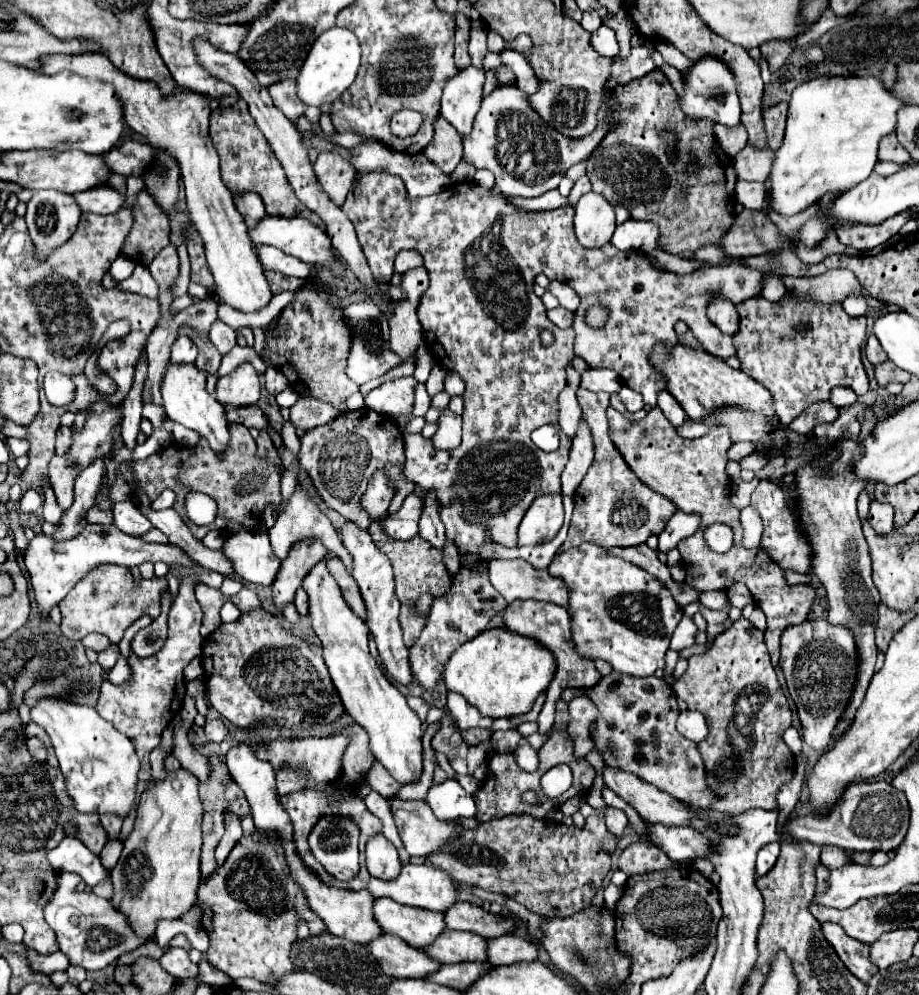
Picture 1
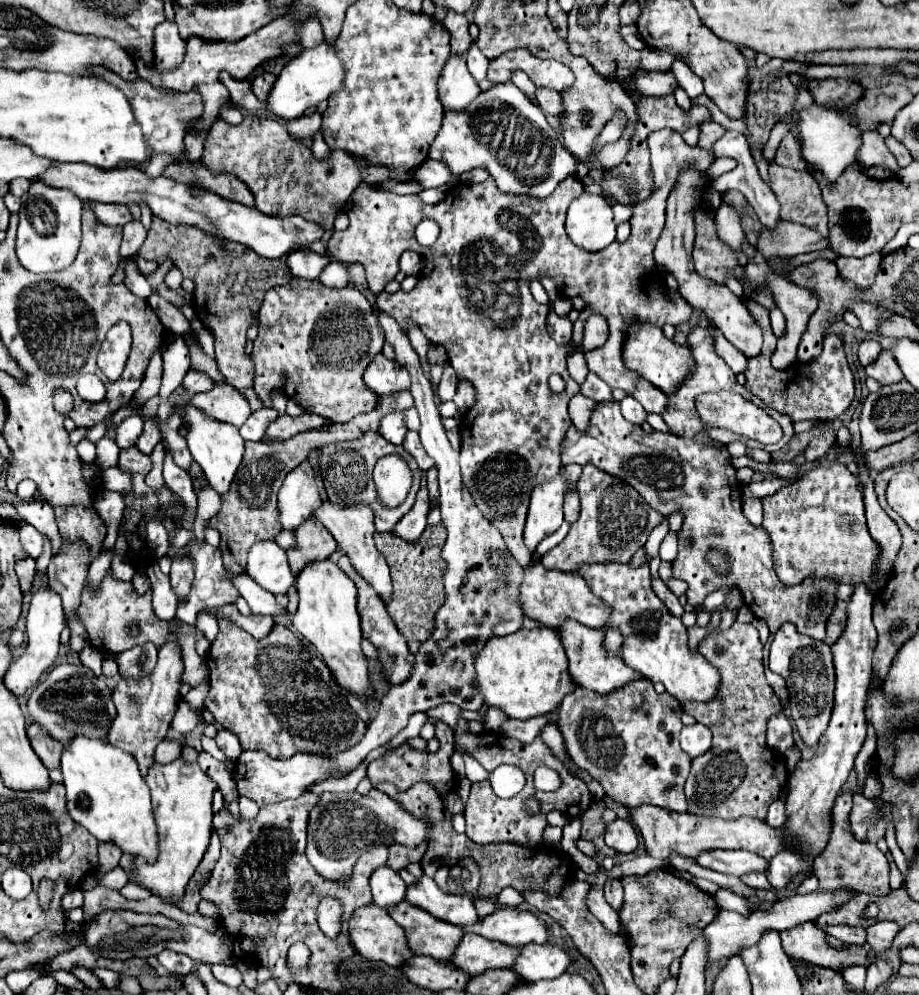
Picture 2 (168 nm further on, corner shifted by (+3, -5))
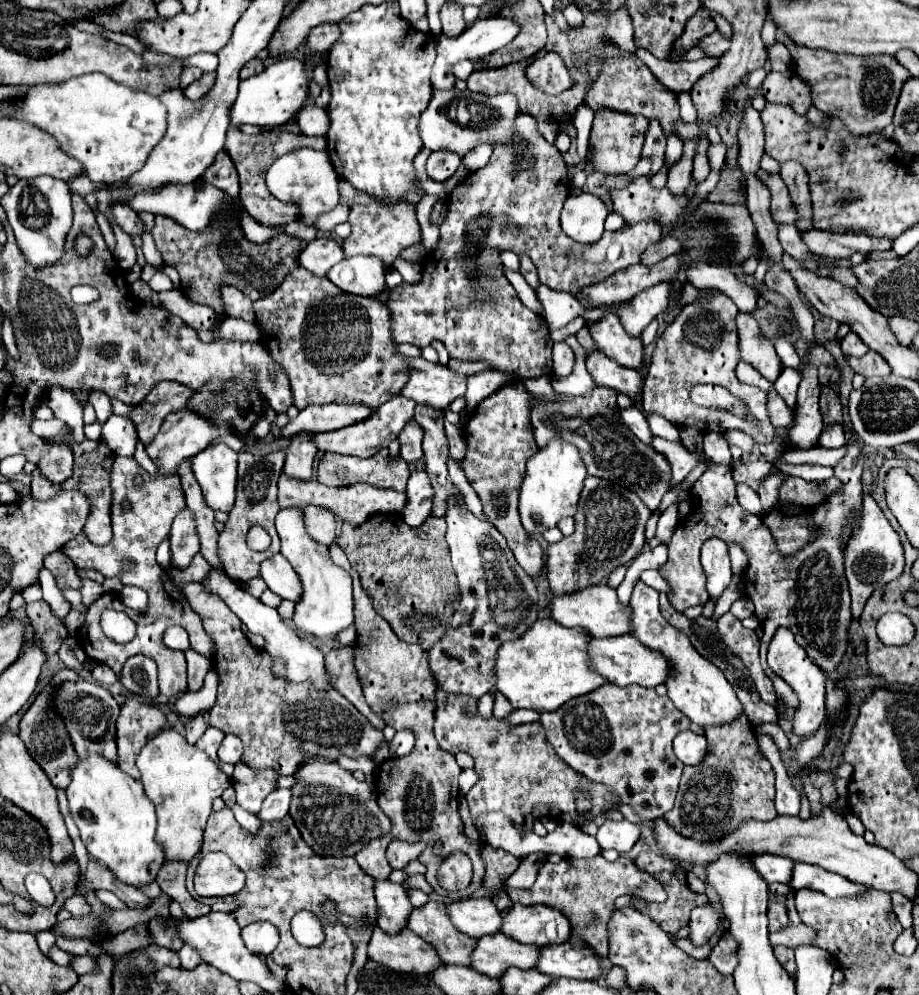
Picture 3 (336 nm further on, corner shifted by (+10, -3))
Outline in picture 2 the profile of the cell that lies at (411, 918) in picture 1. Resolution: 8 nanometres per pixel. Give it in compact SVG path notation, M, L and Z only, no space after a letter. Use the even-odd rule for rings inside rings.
M403 901L389 915L405 929L409 947L417 955L429 955L439 961L451 961L455 945L463 939L463 929L431 917L431 913Z

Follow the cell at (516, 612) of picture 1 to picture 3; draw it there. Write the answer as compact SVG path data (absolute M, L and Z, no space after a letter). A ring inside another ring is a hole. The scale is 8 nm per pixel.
M618 635L618 637L592 637L588 639L588 667L592 671L596 671L598 675L602 675L608 683L614 685L642 685L642 687L656 687L660 683L664 683L664 679L668 677L668 663L666 659L662 659L662 655L658 651L652 651L644 645L640 645L640 641L632 639L630 635Z

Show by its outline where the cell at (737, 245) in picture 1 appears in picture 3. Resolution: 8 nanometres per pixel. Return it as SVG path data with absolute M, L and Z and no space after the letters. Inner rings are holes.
M808 229L800 233L810 253L830 259L844 259L854 253L872 253L892 249L892 239L872 239L868 235L836 235L828 231Z

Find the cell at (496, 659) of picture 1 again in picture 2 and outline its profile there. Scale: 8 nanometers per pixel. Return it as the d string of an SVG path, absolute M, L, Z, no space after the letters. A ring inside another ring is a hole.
M545 625L489 639L475 659L475 671L477 689L483 695L485 705L499 707L513 719L531 719L553 713L563 697L579 687L569 679L567 655L559 631Z

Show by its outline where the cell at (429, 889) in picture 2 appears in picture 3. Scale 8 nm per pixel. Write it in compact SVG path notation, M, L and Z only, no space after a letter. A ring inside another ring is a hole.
M472 897L454 901L446 905L446 911L452 925L474 939L480 935L496 933L502 923L502 913L496 909L490 897L480 897L480 899Z

